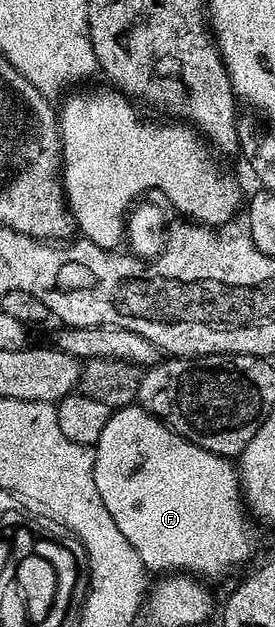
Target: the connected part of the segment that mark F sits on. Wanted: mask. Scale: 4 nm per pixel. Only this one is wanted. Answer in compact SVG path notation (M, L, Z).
M130 406L116 409L107 426L103 426L93 454L93 477L107 514L115 518L115 526L131 542L150 573L221 576L232 564L243 563L253 552L253 536L245 521L246 509L240 503L229 504L229 491L239 480L229 464L226 457L195 446L144 408Z

